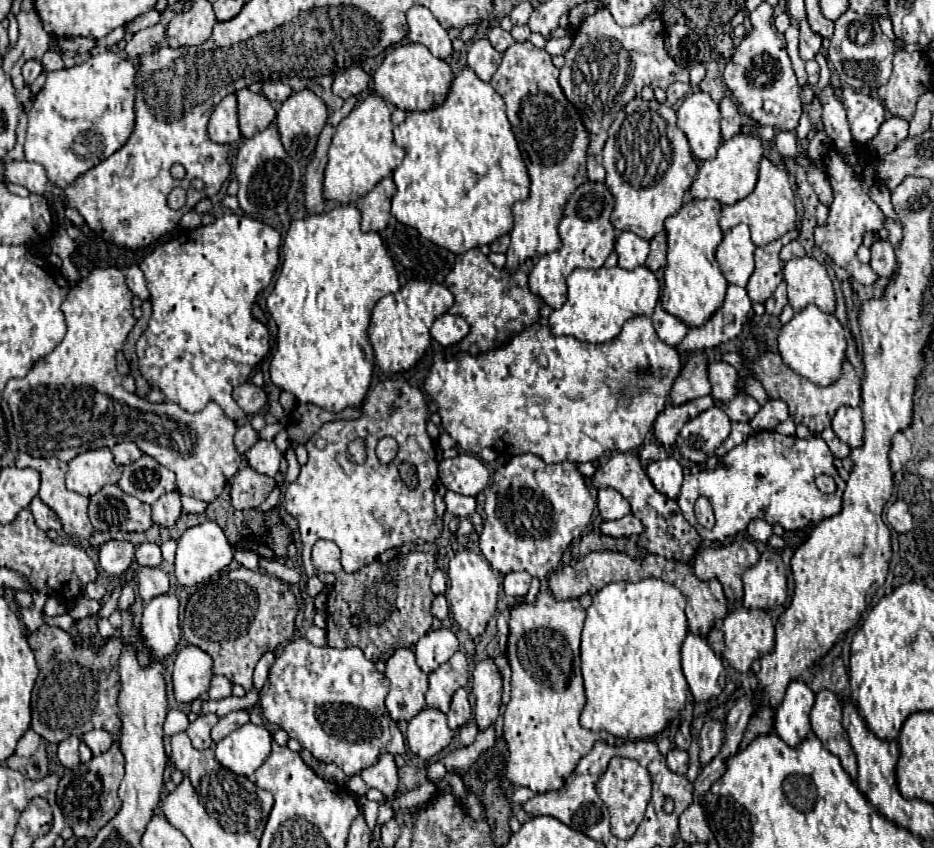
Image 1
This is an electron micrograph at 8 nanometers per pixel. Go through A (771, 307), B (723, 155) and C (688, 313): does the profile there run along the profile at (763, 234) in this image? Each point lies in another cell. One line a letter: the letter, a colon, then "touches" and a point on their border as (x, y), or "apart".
A: apart
B: touches (752, 189)
C: touches (719, 218)

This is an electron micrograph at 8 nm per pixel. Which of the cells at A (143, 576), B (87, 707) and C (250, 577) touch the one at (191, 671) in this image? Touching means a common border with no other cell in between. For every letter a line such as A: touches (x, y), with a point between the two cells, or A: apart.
A: apart
B: apart
C: touches (206, 652)

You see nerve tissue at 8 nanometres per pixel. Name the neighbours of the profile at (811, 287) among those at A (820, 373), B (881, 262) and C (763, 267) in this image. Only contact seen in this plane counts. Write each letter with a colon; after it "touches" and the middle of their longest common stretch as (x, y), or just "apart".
A: touches (817, 307)
B: apart
C: touches (782, 271)

